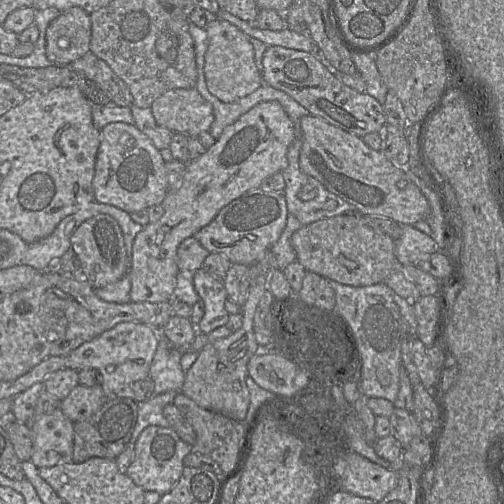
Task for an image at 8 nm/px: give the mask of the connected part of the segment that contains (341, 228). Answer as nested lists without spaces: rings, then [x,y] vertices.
[[[359,212],[319,219],[302,226],[291,237],[298,261],[306,270],[338,283],[365,287],[384,280],[398,267],[395,241],[375,231],[364,222]]]

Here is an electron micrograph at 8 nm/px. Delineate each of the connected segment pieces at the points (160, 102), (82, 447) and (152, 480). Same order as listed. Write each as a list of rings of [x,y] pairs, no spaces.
[[[196,88],[172,89],[163,93],[151,105],[157,125],[187,137],[208,132],[214,121],[212,105]]]
[[[108,398],[93,416],[74,423],[73,463],[93,457],[116,459],[130,442],[137,422],[138,403],[129,398]]]
[[[149,426],[142,431],[135,443],[133,460],[127,475],[144,491],[155,491],[163,496],[178,483],[184,469],[183,459],[191,452],[193,446],[182,441],[174,428]]]

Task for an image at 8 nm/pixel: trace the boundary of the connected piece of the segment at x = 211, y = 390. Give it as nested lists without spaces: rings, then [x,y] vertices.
[[[258,276],[251,282],[241,311],[241,328],[225,338],[206,345],[199,352],[197,360],[186,373],[181,390],[201,408],[236,421],[245,420],[250,404],[250,393],[246,385],[246,378],[249,376],[247,365],[251,357],[259,350],[253,331],[253,321],[258,304],[268,290],[269,277]]]

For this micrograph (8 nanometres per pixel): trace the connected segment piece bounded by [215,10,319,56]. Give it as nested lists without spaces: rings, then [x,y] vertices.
[[[219,10],[215,16],[218,19],[231,23],[247,36],[258,39],[267,46],[280,46],[307,53],[315,53],[319,56],[319,51],[308,34],[296,32],[289,28],[281,31],[262,30],[247,21],[231,15],[225,10]]]

